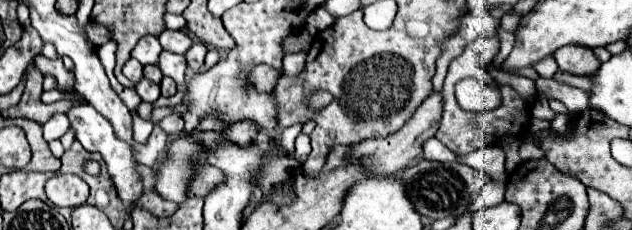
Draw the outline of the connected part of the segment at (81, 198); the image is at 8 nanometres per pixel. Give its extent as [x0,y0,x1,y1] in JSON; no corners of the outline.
[45,174,89,208]

